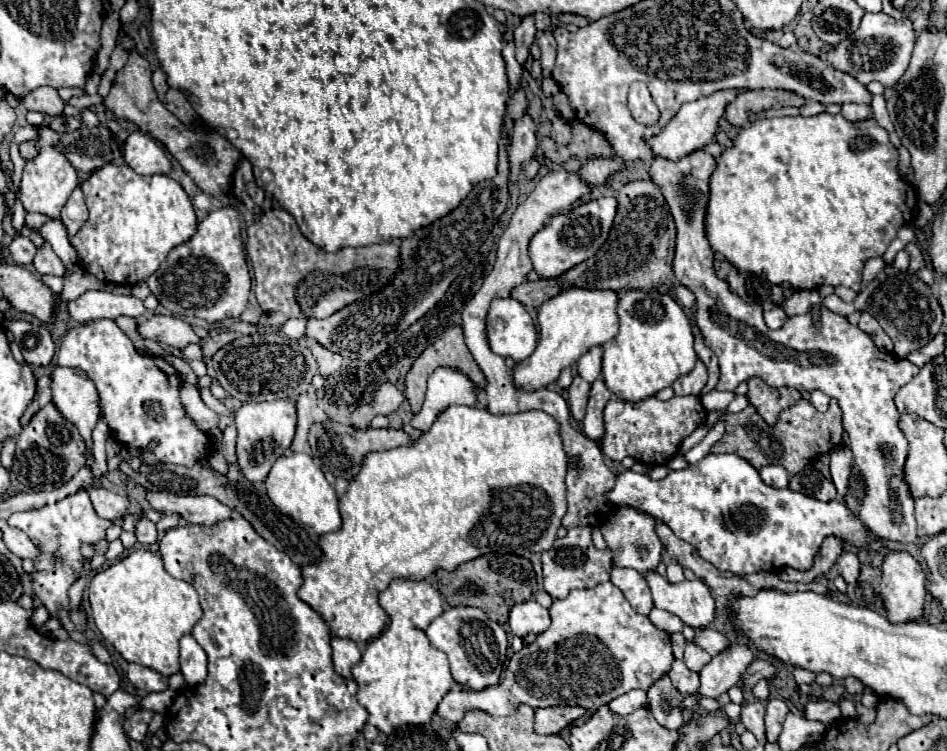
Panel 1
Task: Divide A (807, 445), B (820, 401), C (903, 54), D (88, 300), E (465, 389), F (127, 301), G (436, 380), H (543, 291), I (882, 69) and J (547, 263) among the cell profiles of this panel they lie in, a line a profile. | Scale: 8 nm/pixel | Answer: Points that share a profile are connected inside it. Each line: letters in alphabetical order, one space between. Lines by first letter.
A
B
C I
D F
E G
H
J

